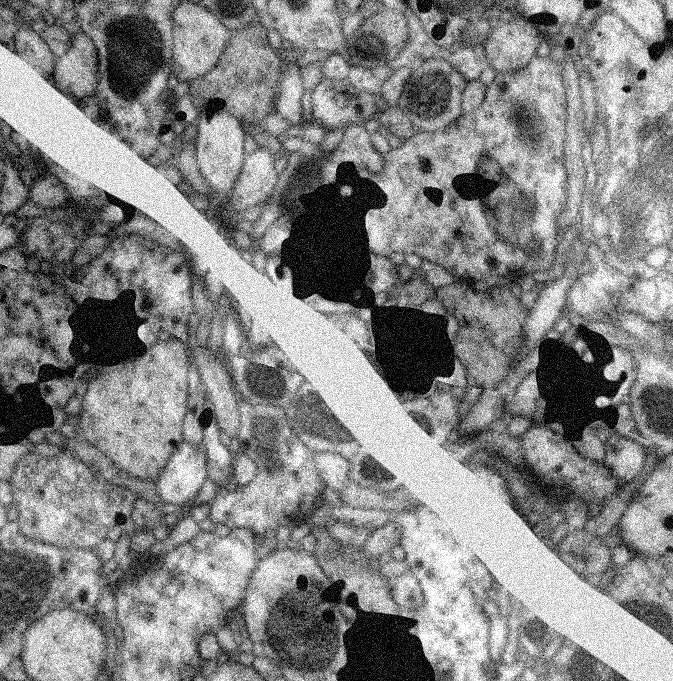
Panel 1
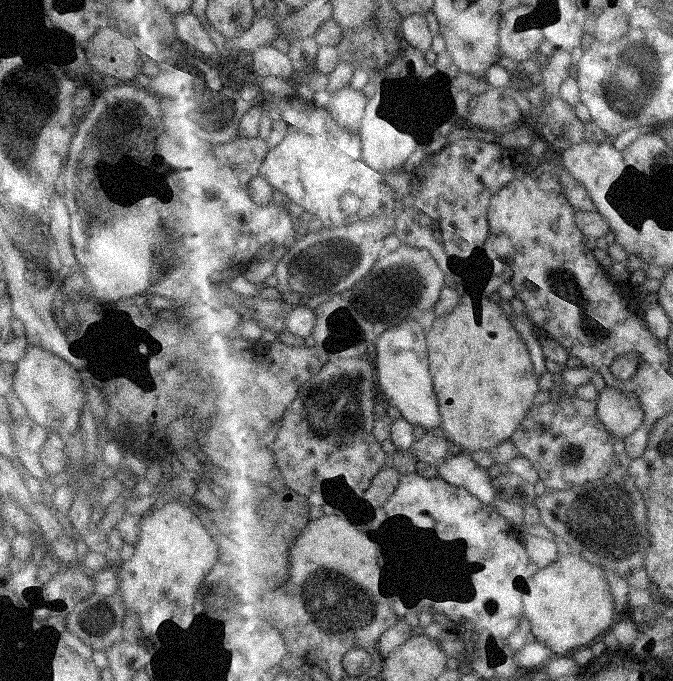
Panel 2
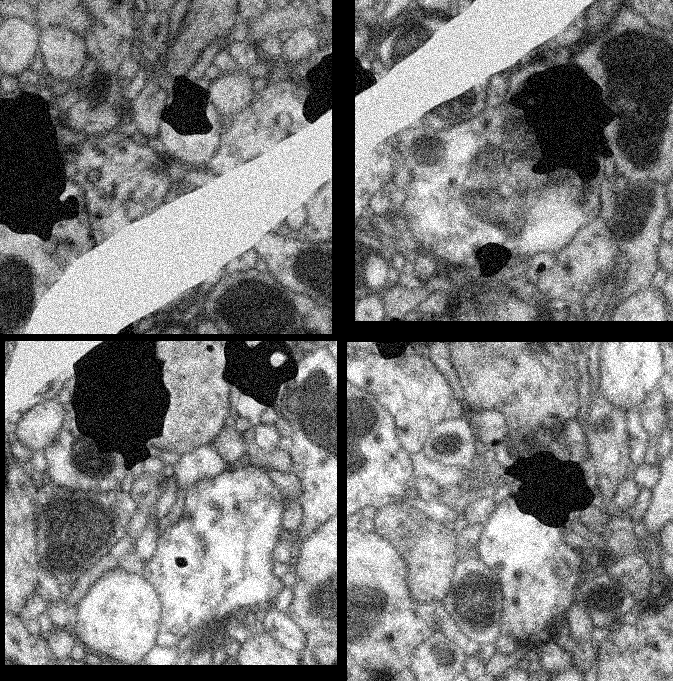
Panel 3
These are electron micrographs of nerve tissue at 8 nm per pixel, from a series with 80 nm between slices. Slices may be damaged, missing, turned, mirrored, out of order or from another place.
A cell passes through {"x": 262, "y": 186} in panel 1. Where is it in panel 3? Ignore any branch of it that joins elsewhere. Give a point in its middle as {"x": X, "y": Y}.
{"x": 231, "y": 92}

